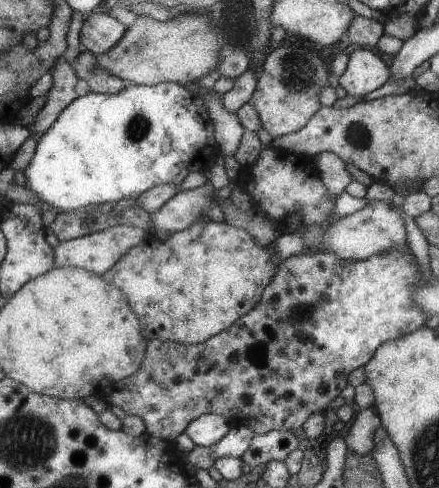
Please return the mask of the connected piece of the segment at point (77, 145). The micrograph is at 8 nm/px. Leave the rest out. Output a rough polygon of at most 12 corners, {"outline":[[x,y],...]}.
{"outline":[[179,83],[87,91],[18,180],[61,211],[206,171]]}

